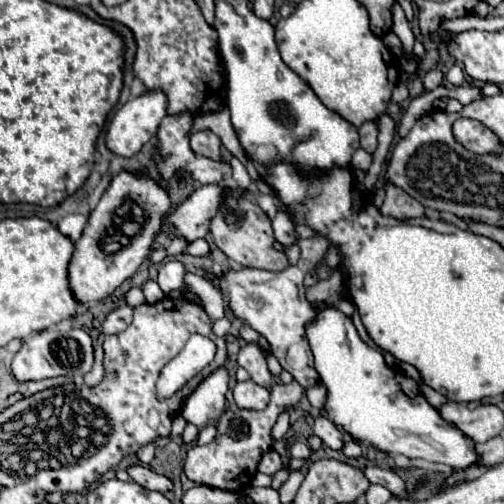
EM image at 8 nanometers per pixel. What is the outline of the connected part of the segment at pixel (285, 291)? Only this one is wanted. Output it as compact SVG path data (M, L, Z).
M311 241L303 245L303 257L297 261L297 265L289 265L285 271L281 273L271 273L271 271L263 271L263 269L253 269L253 267L243 267L243 269L229 269L221 275L215 273L205 273L205 279L213 283L215 289L219 291L227 291L229 297L229 309L245 323L249 323L257 333L261 333L271 347L271 353L279 359L281 367L285 371L289 371L303 389L319 385L319 377L317 371L311 367L303 367L303 369L295 369L293 365L287 363L287 351L291 345L301 345L307 355L309 355L309 345L307 345L307 337L305 337L305 323L311 321L315 317L315 309L311 307L311 303L305 299L305 285L303 279L305 275L315 267L315 263L323 257L323 253L327 251L327 245L323 245L325 241Z

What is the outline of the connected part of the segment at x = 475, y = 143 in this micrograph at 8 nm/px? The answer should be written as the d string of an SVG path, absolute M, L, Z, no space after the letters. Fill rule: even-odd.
M459 117L453 123L453 135L467 151L477 155L499 155L503 151L499 137L475 119Z

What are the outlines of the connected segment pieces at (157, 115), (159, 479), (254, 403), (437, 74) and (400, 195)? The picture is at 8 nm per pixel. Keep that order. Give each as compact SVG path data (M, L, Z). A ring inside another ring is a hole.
M161 89L143 91L139 97L129 99L113 117L109 131L107 131L107 147L123 157L135 155L155 133L161 119L167 115L167 95Z
M129 465L129 467L127 467L127 473L129 473L129 477L131 477L135 483L139 483L139 485L145 487L145 489L161 491L161 493L173 489L173 483L171 483L167 477L163 477L163 475L155 473L155 471L151 471L149 467Z
M243 381L235 385L233 397L235 397L237 407L241 409L265 409L269 403L269 389L253 381Z
M439 69L427 71L427 73L425 73L425 77L423 77L423 85L425 85L425 89L427 89L427 91L431 91L431 89L439 87L441 83L443 83L443 73L441 73Z
M385 185L387 197L383 201L383 205L379 207L381 215L387 217L395 217L395 219L413 219L413 217L423 217L425 209L419 201L413 201L413 197L409 197L403 189L397 189L395 185Z

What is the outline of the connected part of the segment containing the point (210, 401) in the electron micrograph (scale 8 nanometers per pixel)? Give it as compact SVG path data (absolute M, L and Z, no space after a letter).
M225 367L215 369L185 397L181 415L197 427L205 427L211 421L217 421L225 409L227 381L229 377Z

